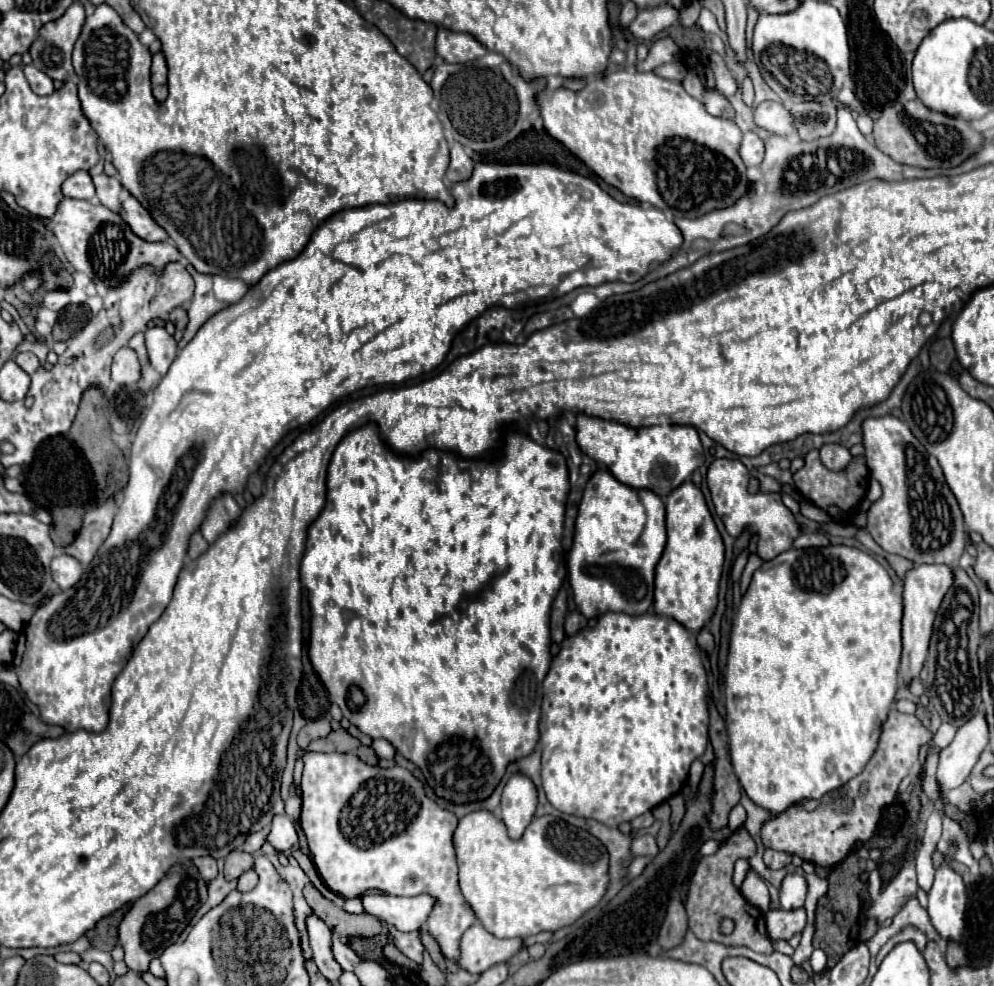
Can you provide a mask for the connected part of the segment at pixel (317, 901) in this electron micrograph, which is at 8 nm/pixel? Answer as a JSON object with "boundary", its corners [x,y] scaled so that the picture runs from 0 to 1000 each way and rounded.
{"boundary":[[[309,897],[305,901],[305,909],[307,909],[309,917],[313,919],[313,923],[341,949],[371,951],[371,949],[379,949],[383,945],[381,931],[377,931],[373,927],[351,927],[345,921],[341,925],[341,921],[337,917],[333,917],[331,913],[327,913],[315,897]]]}

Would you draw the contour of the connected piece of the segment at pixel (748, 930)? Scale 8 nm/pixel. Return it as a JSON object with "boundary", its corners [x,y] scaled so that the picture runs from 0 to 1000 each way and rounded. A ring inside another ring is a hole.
{"boundary":[[[743,840],[741,844],[735,846],[733,852],[725,856],[725,860],[715,866],[707,868],[699,880],[699,886],[693,897],[693,909],[691,909],[691,929],[693,929],[693,943],[703,951],[703,953],[717,953],[725,955],[731,959],[776,959],[776,951],[772,949],[770,943],[770,927],[756,919],[745,905],[737,899],[735,886],[737,886],[737,876],[741,870],[756,870],[760,866],[760,854],[758,850]],[[727,931],[735,931],[739,937],[739,943],[735,947],[725,947],[723,937]]]}

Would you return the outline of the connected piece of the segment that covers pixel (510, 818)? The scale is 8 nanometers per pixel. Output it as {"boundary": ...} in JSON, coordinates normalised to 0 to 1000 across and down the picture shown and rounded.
{"boundary":[[[518,785],[506,799],[504,832],[510,838],[512,850],[522,852],[534,836],[540,819],[540,801],[530,787]]]}

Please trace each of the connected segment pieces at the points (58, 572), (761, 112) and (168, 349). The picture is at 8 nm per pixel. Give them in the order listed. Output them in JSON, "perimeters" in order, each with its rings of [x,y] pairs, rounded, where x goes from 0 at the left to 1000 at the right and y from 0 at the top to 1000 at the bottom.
{"perimeters":[[[[59,562],[51,570],[51,580],[53,580],[53,588],[59,592],[59,596],[67,598],[67,596],[71,596],[79,590],[79,586],[84,582],[84,576],[73,564]]],[[[768,103],[758,112],[758,124],[762,130],[778,134],[782,138],[792,138],[800,132],[798,120],[794,118],[792,110],[782,103]]],[[[154,331],[146,337],[146,345],[148,345],[148,357],[150,357],[150,367],[152,371],[166,381],[176,359],[178,359],[178,347],[172,339],[168,339],[166,333],[162,331]]]]}

